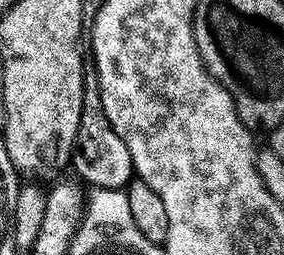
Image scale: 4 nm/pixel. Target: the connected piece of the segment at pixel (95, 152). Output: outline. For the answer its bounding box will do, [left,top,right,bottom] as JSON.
[70,71,134,189]

